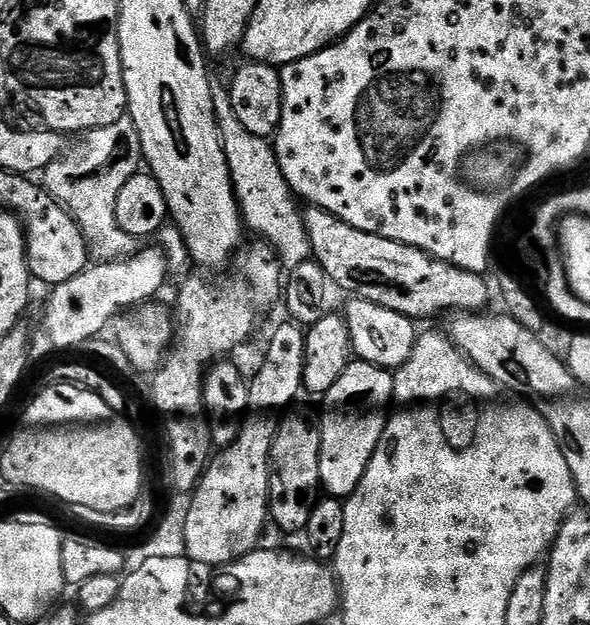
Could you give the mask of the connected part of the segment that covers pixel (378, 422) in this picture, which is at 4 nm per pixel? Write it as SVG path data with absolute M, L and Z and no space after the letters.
M357 359L351 360L344 375L340 375L324 395L326 406L320 412L320 479L321 488L329 496L350 497L360 479L364 479L364 471L368 471L368 463L384 435L393 399L394 373Z

